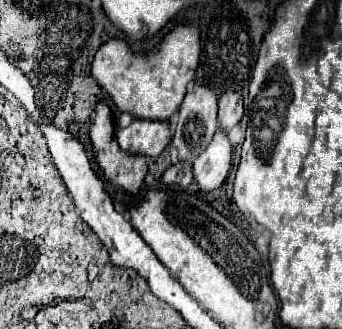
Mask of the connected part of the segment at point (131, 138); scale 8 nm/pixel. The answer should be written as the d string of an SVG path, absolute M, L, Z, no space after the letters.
M132 120L124 130L116 130L116 140L120 150L140 156L158 156L170 142L168 122L152 120Z

